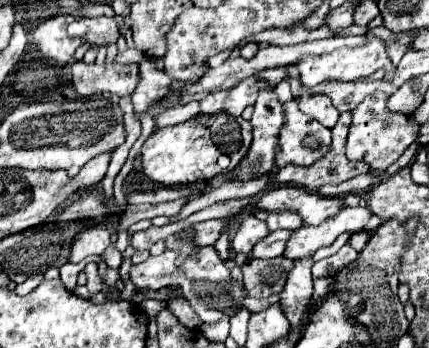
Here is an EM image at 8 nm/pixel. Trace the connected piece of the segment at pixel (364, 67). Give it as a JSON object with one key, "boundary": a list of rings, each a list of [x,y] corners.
{"boundary":[[[371,37],[371,41],[361,47],[342,47],[333,51],[333,53],[325,53],[321,57],[303,57],[303,61],[297,63],[297,69],[299,69],[299,75],[301,75],[301,83],[307,85],[307,87],[315,87],[325,79],[341,82],[357,80],[359,77],[367,77],[367,75],[375,73],[377,69],[385,69],[385,79],[391,79],[395,65],[387,57],[385,44]]]}

